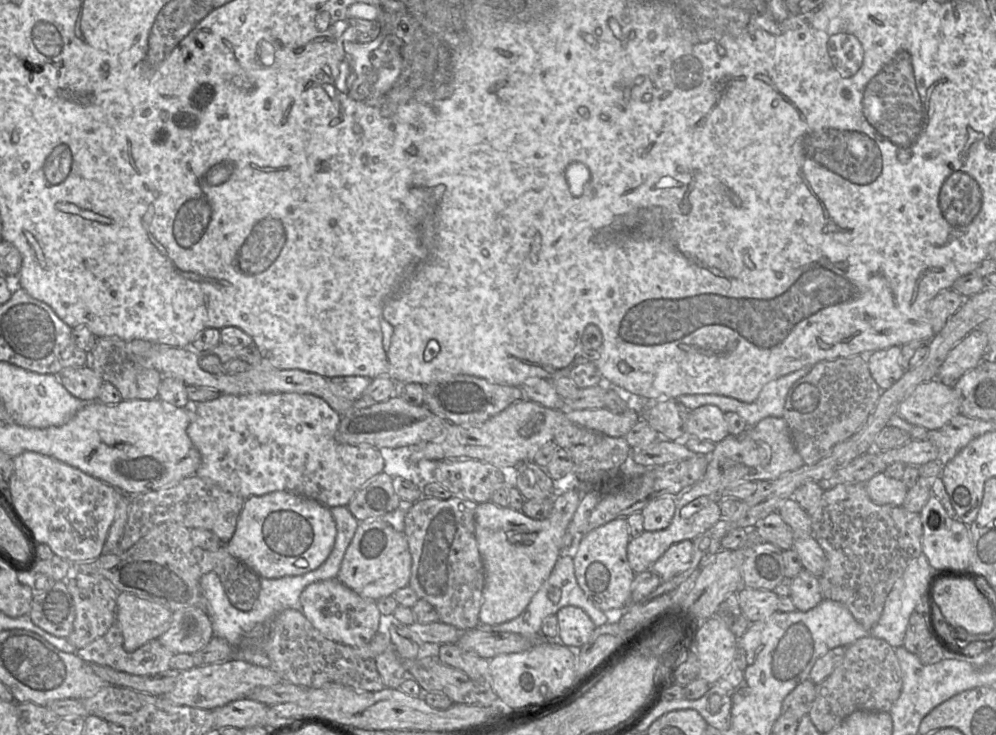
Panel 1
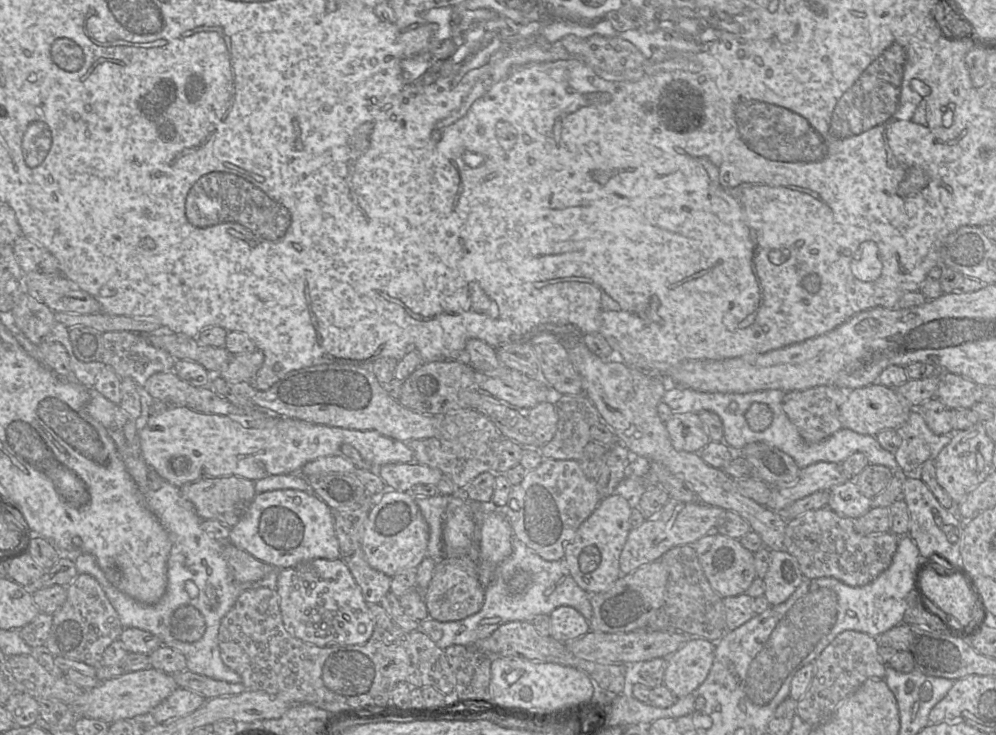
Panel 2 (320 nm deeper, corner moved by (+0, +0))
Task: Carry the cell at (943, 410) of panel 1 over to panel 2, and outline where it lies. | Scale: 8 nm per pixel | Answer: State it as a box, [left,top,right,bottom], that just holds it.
[840,382,912,436]

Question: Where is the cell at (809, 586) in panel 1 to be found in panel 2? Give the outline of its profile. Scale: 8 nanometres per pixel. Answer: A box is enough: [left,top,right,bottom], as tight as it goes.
[763,551,803,606]

